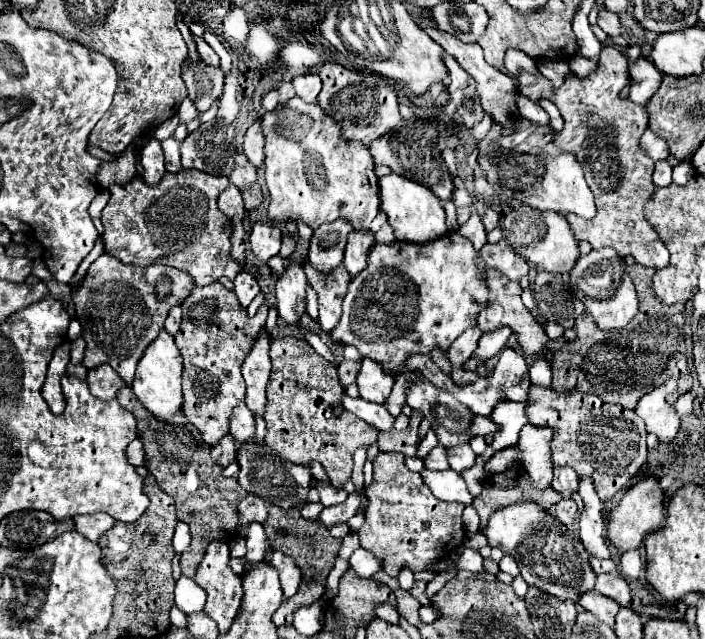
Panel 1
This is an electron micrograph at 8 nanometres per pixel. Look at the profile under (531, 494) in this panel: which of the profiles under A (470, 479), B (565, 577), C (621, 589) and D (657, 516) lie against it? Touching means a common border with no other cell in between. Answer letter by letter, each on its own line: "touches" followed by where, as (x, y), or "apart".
A: touches (481, 489)
B: touches (515, 503)
C: apart
D: apart

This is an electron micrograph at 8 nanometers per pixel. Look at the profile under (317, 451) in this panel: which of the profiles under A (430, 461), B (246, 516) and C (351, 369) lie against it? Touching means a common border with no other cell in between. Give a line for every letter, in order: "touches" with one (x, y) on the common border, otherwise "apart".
A: apart
B: apart
C: touches (338, 379)

